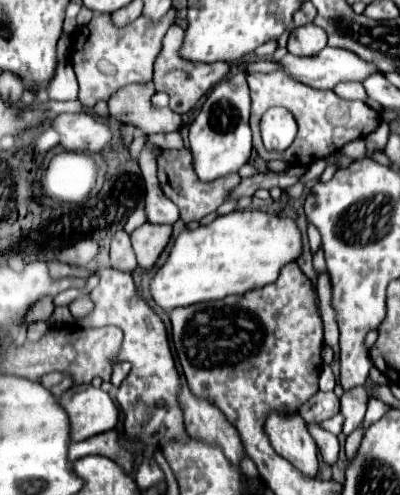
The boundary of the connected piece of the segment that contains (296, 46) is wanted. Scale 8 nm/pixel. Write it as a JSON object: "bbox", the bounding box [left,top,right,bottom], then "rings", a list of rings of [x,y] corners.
{"bbox":[288,23,326,55],"rings":[[[308,23],[304,27],[296,27],[292,29],[290,33],[290,39],[288,39],[288,51],[292,55],[318,55],[324,47],[326,47],[326,31],[322,31],[320,27]]]}

